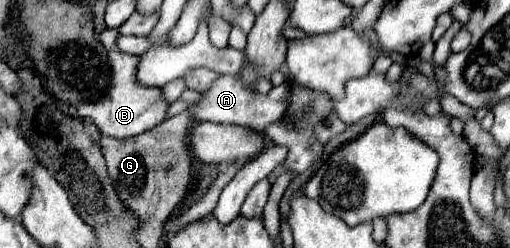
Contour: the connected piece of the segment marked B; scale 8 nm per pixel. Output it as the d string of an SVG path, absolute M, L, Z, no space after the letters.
M117 50L107 52L109 66L111 66L111 78L103 92L93 102L81 102L77 104L77 116L79 118L91 118L99 132L103 136L111 138L131 138L141 132L151 130L159 122L165 120L165 112L169 108L167 102L163 102L159 88L143 88L135 82L135 68L137 68L137 56L131 54L119 54Z

